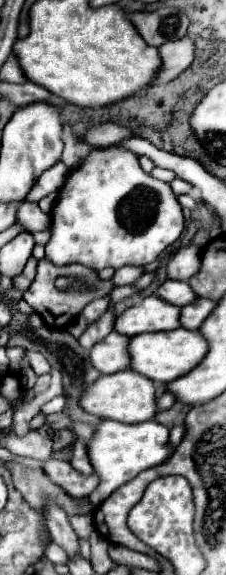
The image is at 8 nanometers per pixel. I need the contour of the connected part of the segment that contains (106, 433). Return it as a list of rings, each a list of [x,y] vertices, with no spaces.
[[[106,419],[96,427],[92,441],[88,441],[88,453],[94,471],[102,477],[100,487],[94,491],[94,505],[100,505],[112,491],[134,479],[140,471],[146,471],[170,459],[174,447],[168,443],[168,429],[154,419],[136,425],[126,425],[120,421]]]

